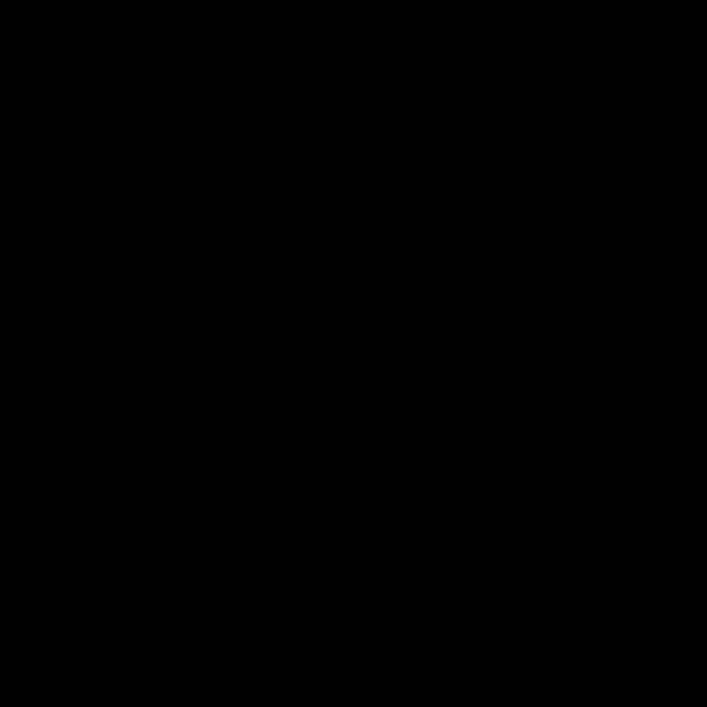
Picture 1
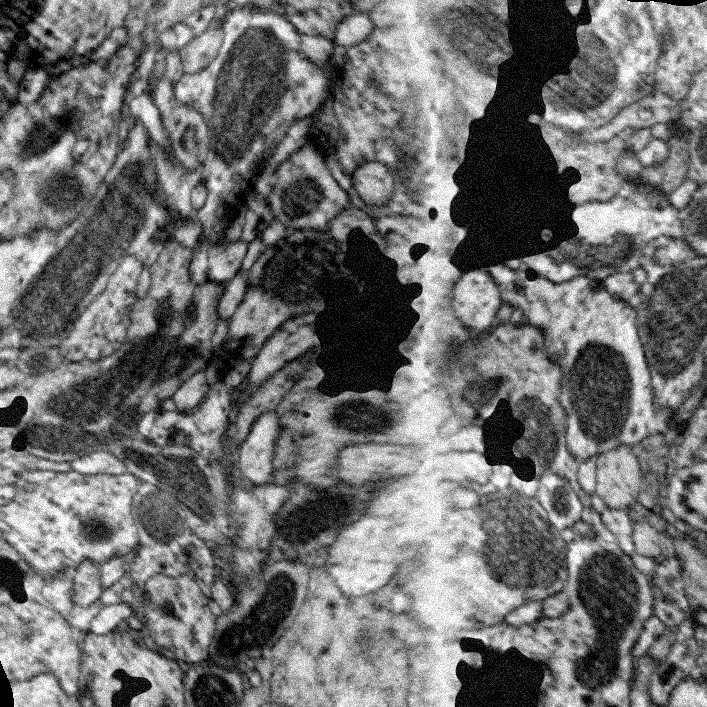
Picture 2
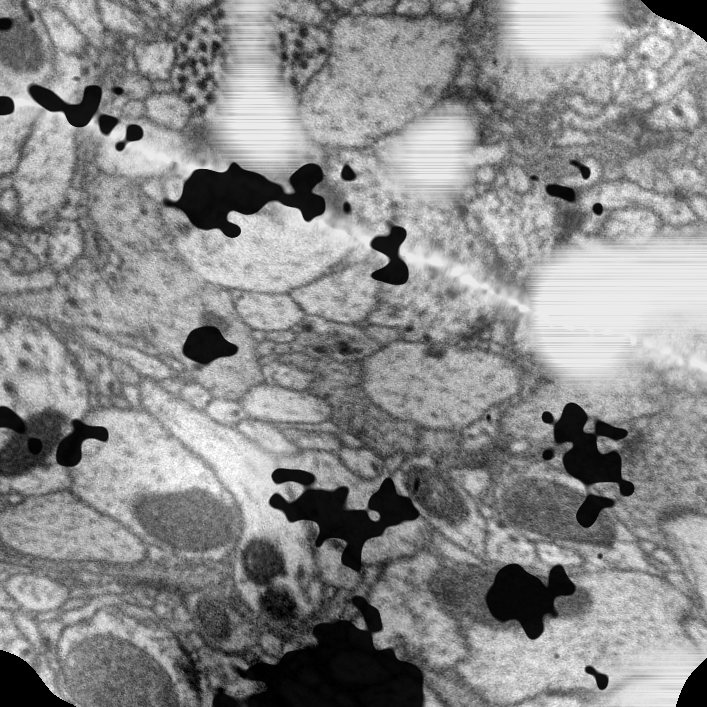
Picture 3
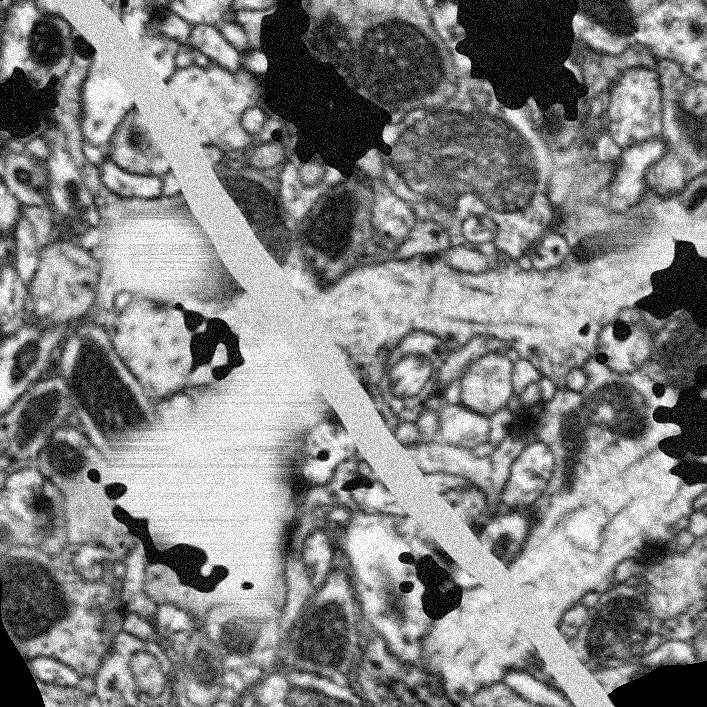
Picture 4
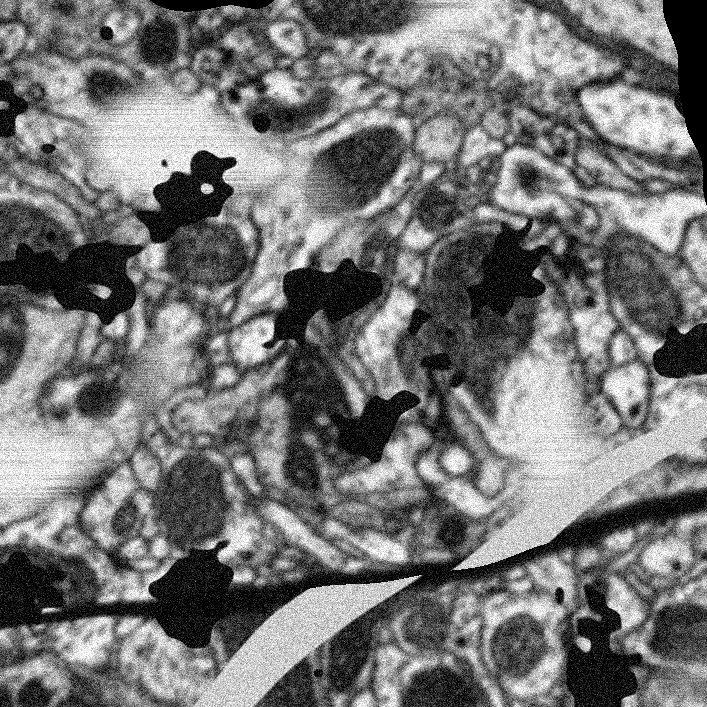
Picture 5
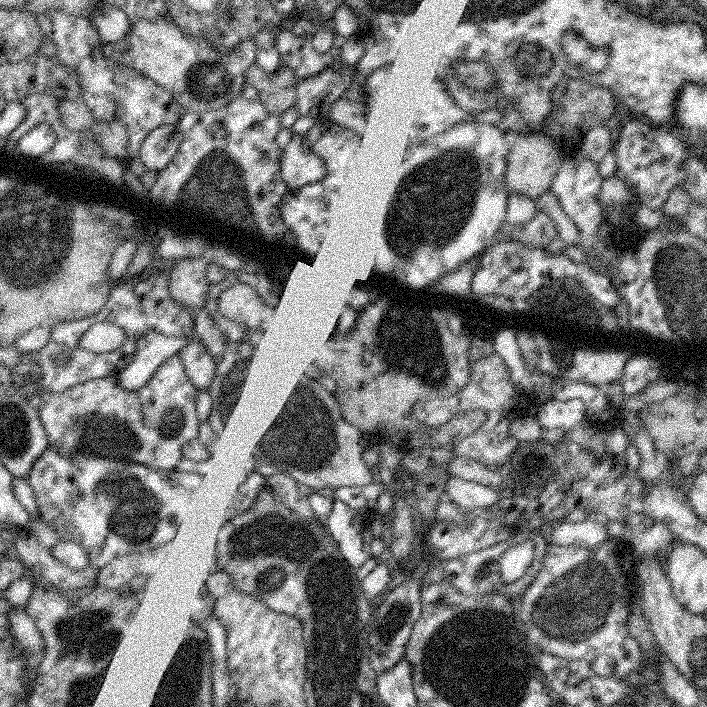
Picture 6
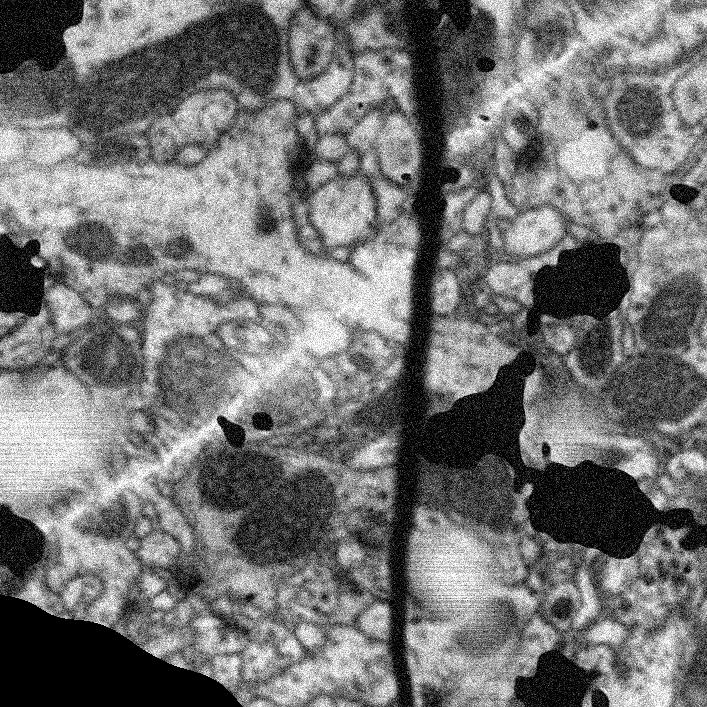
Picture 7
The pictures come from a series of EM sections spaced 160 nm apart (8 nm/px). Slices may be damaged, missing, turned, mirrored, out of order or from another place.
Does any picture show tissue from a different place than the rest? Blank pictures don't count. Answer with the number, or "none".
3

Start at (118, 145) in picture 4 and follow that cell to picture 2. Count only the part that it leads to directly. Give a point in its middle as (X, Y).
(473, 567)

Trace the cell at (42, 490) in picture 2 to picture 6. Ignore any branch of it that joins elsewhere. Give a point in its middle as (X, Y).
(476, 705)

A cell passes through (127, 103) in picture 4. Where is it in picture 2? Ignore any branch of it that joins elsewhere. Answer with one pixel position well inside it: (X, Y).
(588, 655)

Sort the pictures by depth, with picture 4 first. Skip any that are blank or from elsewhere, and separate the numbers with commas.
4, 7, 2, 5, 6

